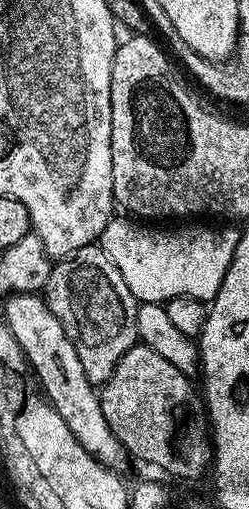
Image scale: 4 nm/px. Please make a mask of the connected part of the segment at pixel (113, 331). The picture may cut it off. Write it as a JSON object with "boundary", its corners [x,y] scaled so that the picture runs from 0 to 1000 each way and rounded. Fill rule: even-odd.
{"boundary":[[[349,479],[301,499],[213,517],[209,536],[169,576],[193,591],[201,609],[249,633],[281,672],[297,672],[297,688],[313,688],[313,703],[329,703],[329,727],[345,727],[345,743],[390,758],[410,758],[458,735],[474,711],[554,672],[546,658],[546,609],[554,591],[522,578],[522,562],[506,562],[490,538],[474,538],[474,523],[442,515],[414,487],[386,479]]]}

